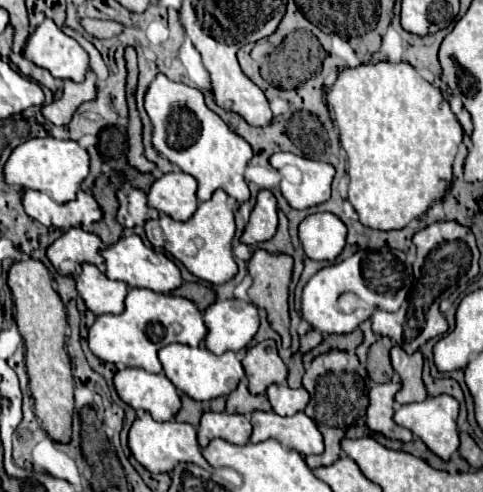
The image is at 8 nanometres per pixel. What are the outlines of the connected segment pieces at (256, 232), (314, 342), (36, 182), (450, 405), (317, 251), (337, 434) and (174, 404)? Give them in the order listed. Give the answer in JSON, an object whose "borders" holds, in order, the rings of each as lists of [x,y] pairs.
{"borders":[[[[259,191],[257,205],[251,211],[251,219],[243,231],[241,243],[255,245],[269,241],[277,229],[277,199],[271,191]]],[[[309,331],[306,335],[300,338],[299,351],[304,354],[311,349],[317,347],[323,340],[322,335],[319,335],[317,331]]],[[[53,137],[29,139],[21,143],[19,147],[13,149],[3,169],[5,183],[19,187],[19,189],[33,189],[33,191],[47,193],[57,203],[73,201],[87,173],[89,173],[87,151],[81,149],[75,141],[63,141],[63,139],[53,139]]],[[[437,395],[437,397],[427,397],[421,403],[397,407],[393,419],[397,425],[407,427],[413,435],[417,435],[437,457],[441,457],[443,461],[449,461],[449,457],[459,449],[457,413],[459,413],[459,403],[451,395]]],[[[333,213],[307,215],[299,225],[299,241],[309,259],[333,261],[345,247],[347,227]]],[[[329,351],[313,359],[311,367],[303,375],[303,387],[309,391],[315,403],[313,419],[325,439],[325,451],[321,455],[311,455],[307,463],[311,469],[321,467],[321,465],[333,465],[339,459],[339,453],[341,453],[339,443],[345,437],[347,427],[351,427],[357,421],[357,415],[367,407],[367,393],[365,393],[367,371],[359,363],[357,355],[351,355],[345,351]]],[[[121,369],[115,373],[115,389],[129,407],[151,413],[155,421],[171,421],[181,409],[175,385],[163,375],[143,369]]]]}

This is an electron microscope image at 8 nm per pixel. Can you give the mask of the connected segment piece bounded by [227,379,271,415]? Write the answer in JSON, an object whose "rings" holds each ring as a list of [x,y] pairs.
{"rings":[[[243,379],[239,387],[227,395],[227,413],[251,415],[253,411],[271,411],[271,405],[265,395],[251,395],[247,381]]]}

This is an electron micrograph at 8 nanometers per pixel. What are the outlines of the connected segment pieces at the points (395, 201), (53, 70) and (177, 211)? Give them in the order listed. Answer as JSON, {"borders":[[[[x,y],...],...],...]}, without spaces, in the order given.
{"borders":[[[[377,63],[357,69],[341,69],[333,89],[325,93],[327,105],[335,117],[341,147],[347,153],[349,203],[365,227],[391,231],[403,229],[413,219],[423,217],[439,201],[453,181],[453,159],[461,143],[461,125],[457,123],[443,95],[427,83],[409,63]]],[[[53,21],[39,25],[27,39],[23,55],[57,79],[83,81],[89,69],[87,51],[67,37]]],[[[171,171],[161,175],[149,189],[149,207],[163,211],[175,221],[187,221],[197,209],[197,181],[183,173]]]]}

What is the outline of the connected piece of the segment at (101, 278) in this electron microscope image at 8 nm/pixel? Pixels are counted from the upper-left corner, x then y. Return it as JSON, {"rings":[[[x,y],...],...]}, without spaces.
{"rings":[[[81,265],[83,271],[77,277],[77,291],[85,301],[87,309],[95,315],[105,313],[121,313],[123,301],[127,295],[127,285],[123,281],[113,281],[105,273],[101,273],[95,265]]]}

